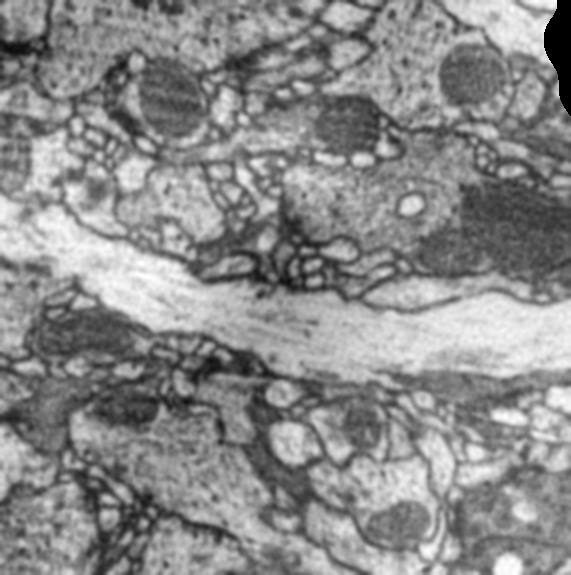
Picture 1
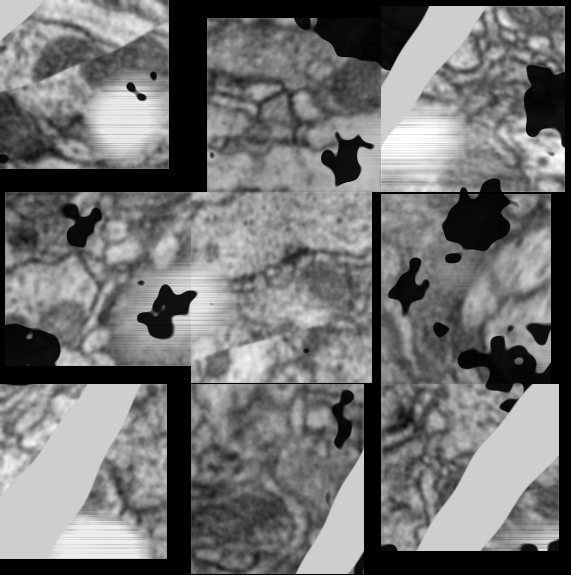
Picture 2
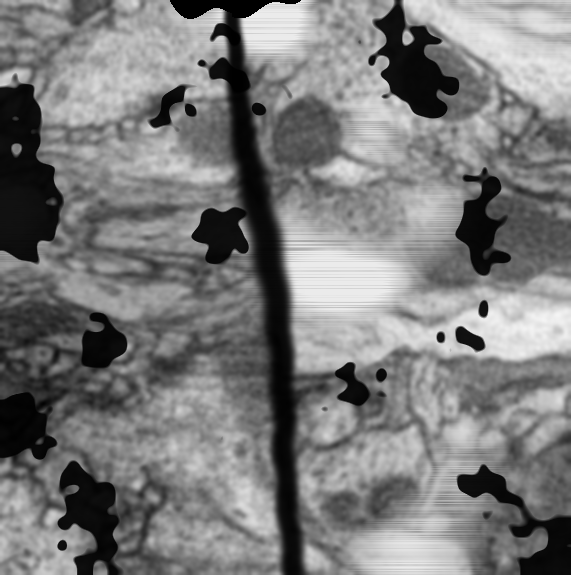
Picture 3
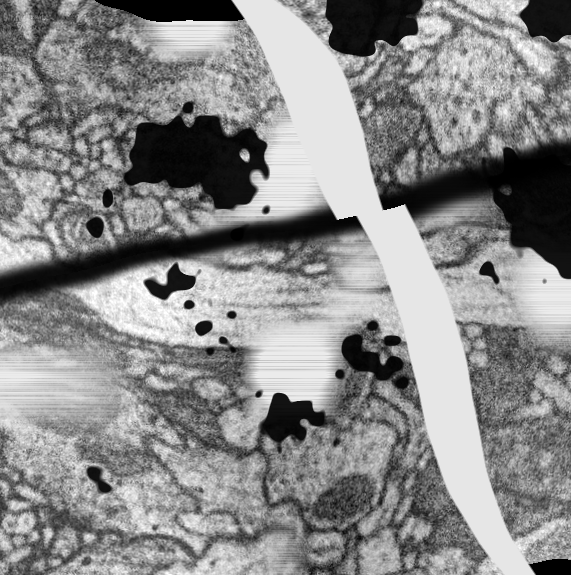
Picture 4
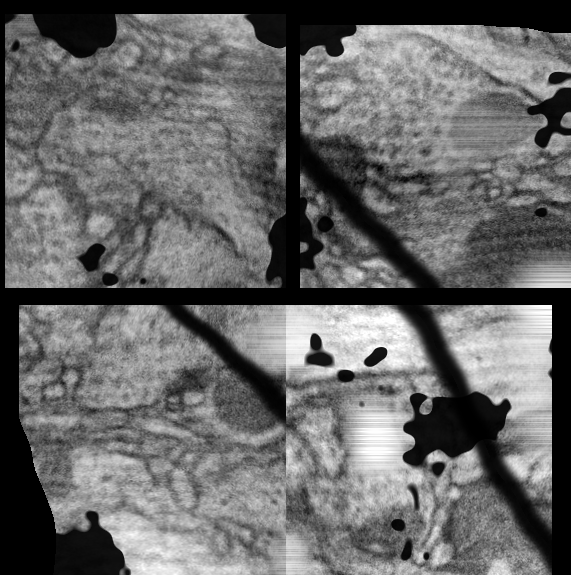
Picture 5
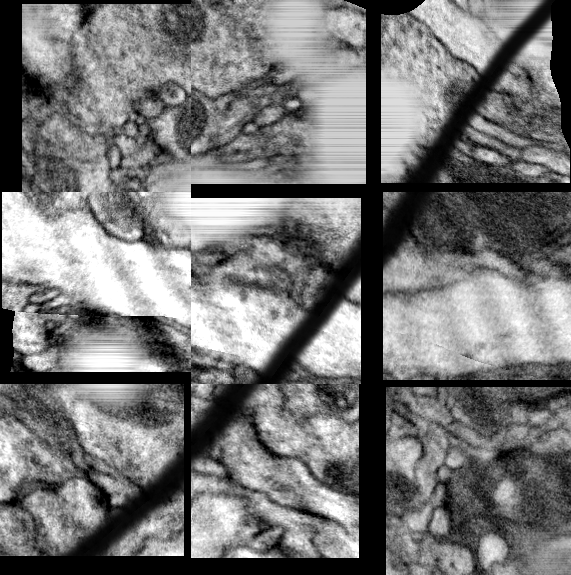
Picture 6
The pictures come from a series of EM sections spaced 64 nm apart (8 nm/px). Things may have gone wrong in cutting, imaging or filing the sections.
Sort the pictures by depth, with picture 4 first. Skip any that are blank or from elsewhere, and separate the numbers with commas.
4, 6, 1, 5, 3, 2

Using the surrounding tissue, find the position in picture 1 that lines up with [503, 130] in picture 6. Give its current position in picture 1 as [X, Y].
[537, 135]

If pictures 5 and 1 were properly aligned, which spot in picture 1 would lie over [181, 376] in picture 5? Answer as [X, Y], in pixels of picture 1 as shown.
[117, 63]

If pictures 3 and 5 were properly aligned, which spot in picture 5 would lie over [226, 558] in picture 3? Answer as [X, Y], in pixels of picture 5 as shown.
[210, 269]

